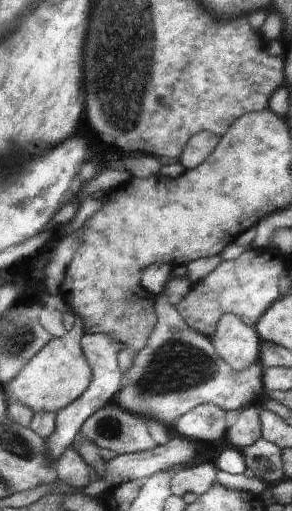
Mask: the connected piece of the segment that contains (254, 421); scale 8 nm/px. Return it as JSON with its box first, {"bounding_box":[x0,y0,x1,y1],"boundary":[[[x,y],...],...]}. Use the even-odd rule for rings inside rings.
{"bounding_box":[227,404,261,449],"boundary":[[[259,404],[248,406],[236,417],[234,424],[227,428],[227,437],[237,449],[250,447],[261,438],[261,419]]]}

